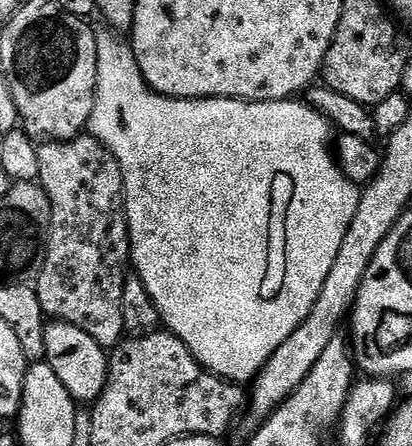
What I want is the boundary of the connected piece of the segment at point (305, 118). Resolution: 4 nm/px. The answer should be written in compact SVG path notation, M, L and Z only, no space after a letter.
M103 29L97 31L98 75L88 134L100 140L100 144L104 144L104 148L108 148L108 152L112 152L120 164L133 273L144 280L144 288L148 288L158 309L161 325L184 343L202 369L215 374L217 378L225 378L227 382L253 383L272 352L276 352L276 348L280 348L280 344L284 344L284 340L288 340L288 336L292 336L292 332L304 324L308 312L312 312L312 304L316 304L316 296L320 296L320 288L324 288L324 279L336 260L336 252L340 252L340 244L344 244L348 224L352 224L352 216L356 216L359 187L346 179L338 167L332 153L330 122L305 101L241 102L239 98L169 98L157 94L144 80L129 41L113 29Z

